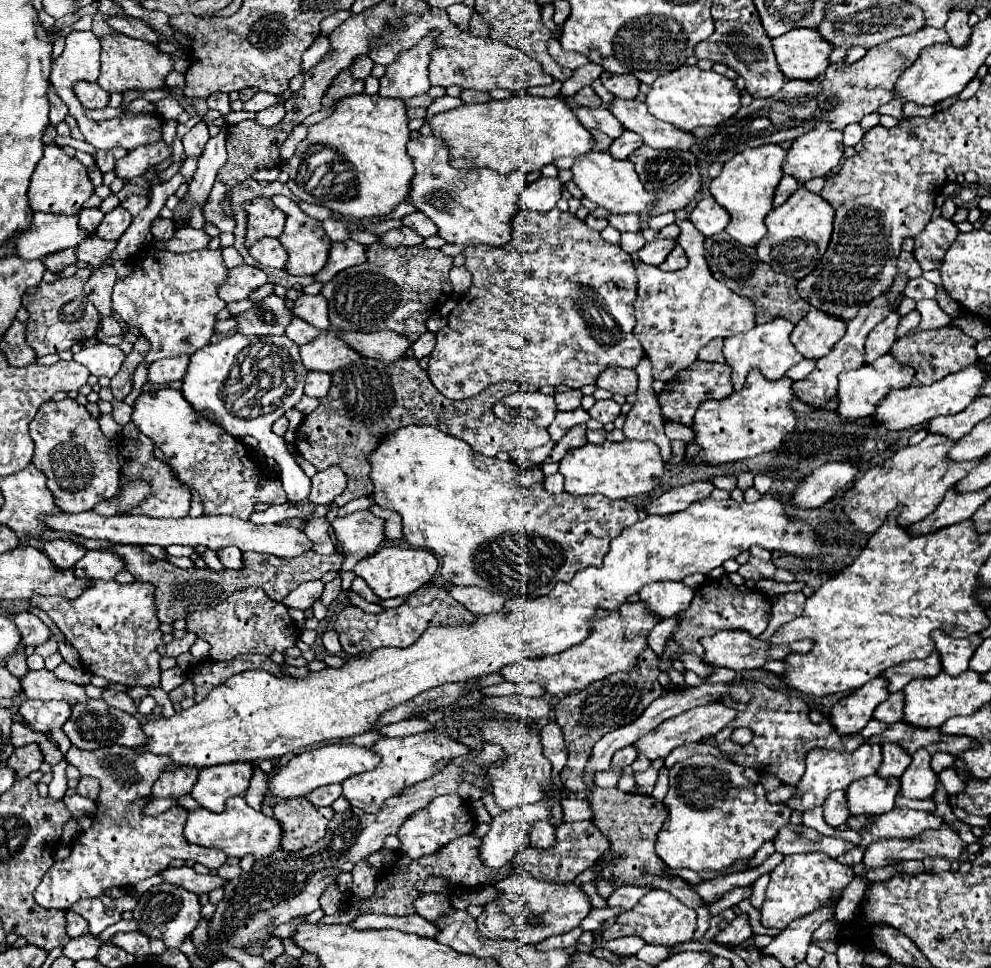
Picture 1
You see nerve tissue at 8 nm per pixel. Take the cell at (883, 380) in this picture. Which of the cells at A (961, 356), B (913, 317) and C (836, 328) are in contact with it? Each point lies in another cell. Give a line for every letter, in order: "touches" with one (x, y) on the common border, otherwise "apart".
A: touches (905, 363)
B: apart
C: apart

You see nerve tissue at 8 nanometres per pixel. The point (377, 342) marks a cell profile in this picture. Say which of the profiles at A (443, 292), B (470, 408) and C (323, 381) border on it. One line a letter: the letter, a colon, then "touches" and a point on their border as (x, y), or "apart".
A: touches (377, 331)
B: touches (381, 360)
C: apart

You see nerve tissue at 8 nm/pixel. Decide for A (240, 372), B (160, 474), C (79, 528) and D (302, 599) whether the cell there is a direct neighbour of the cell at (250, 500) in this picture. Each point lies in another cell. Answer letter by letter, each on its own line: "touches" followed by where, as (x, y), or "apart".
A: touches (207, 418)
B: touches (177, 477)
C: touches (226, 515)
D: apart

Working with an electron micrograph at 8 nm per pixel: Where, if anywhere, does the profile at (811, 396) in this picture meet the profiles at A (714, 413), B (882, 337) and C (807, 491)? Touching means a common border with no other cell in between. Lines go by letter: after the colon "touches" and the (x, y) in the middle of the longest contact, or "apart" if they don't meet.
A: touches (794, 392)
B: touches (871, 330)
C: apart

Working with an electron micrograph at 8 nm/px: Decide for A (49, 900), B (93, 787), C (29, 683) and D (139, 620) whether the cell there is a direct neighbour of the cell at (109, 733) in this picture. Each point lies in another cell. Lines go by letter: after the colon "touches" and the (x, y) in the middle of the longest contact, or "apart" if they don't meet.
A: touches (107, 745)
B: apart
C: touches (81, 703)
D: apart

